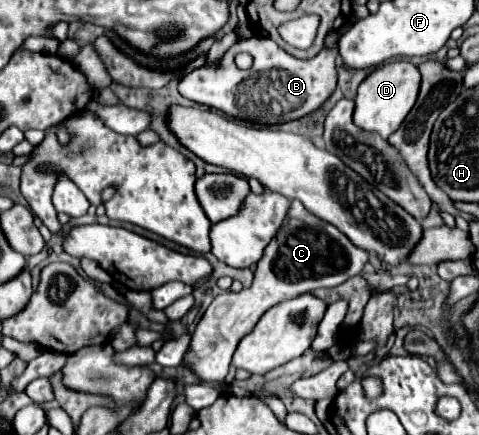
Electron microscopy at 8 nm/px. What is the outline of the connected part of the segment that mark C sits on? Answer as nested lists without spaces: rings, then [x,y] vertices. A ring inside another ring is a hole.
[[[292,200],[290,214],[286,214],[282,230],[278,230],[258,262],[252,286],[240,290],[238,294],[230,294],[230,290],[226,290],[218,294],[206,308],[184,354],[186,368],[190,368],[190,372],[202,382],[222,382],[228,374],[228,366],[238,342],[254,328],[268,308],[308,290],[334,288],[360,274],[366,262],[368,254],[356,248],[338,228],[310,214],[302,202]]]

